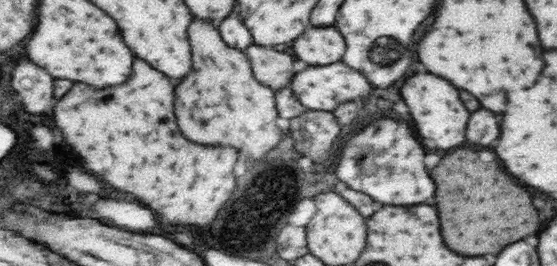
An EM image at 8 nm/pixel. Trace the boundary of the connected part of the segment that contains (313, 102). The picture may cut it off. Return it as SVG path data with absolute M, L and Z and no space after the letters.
M335 63L327 67L309 67L301 71L299 77L295 77L293 89L297 97L303 101L303 105L307 105L311 111L337 111L341 103L345 105L347 101L363 99L371 93L371 85L367 83L367 79L343 63Z

